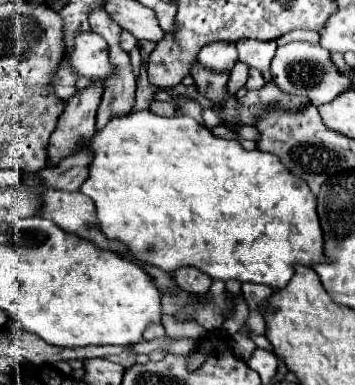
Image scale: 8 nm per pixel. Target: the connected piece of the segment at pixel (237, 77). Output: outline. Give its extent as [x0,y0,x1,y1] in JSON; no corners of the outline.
[228,62,250,92]

